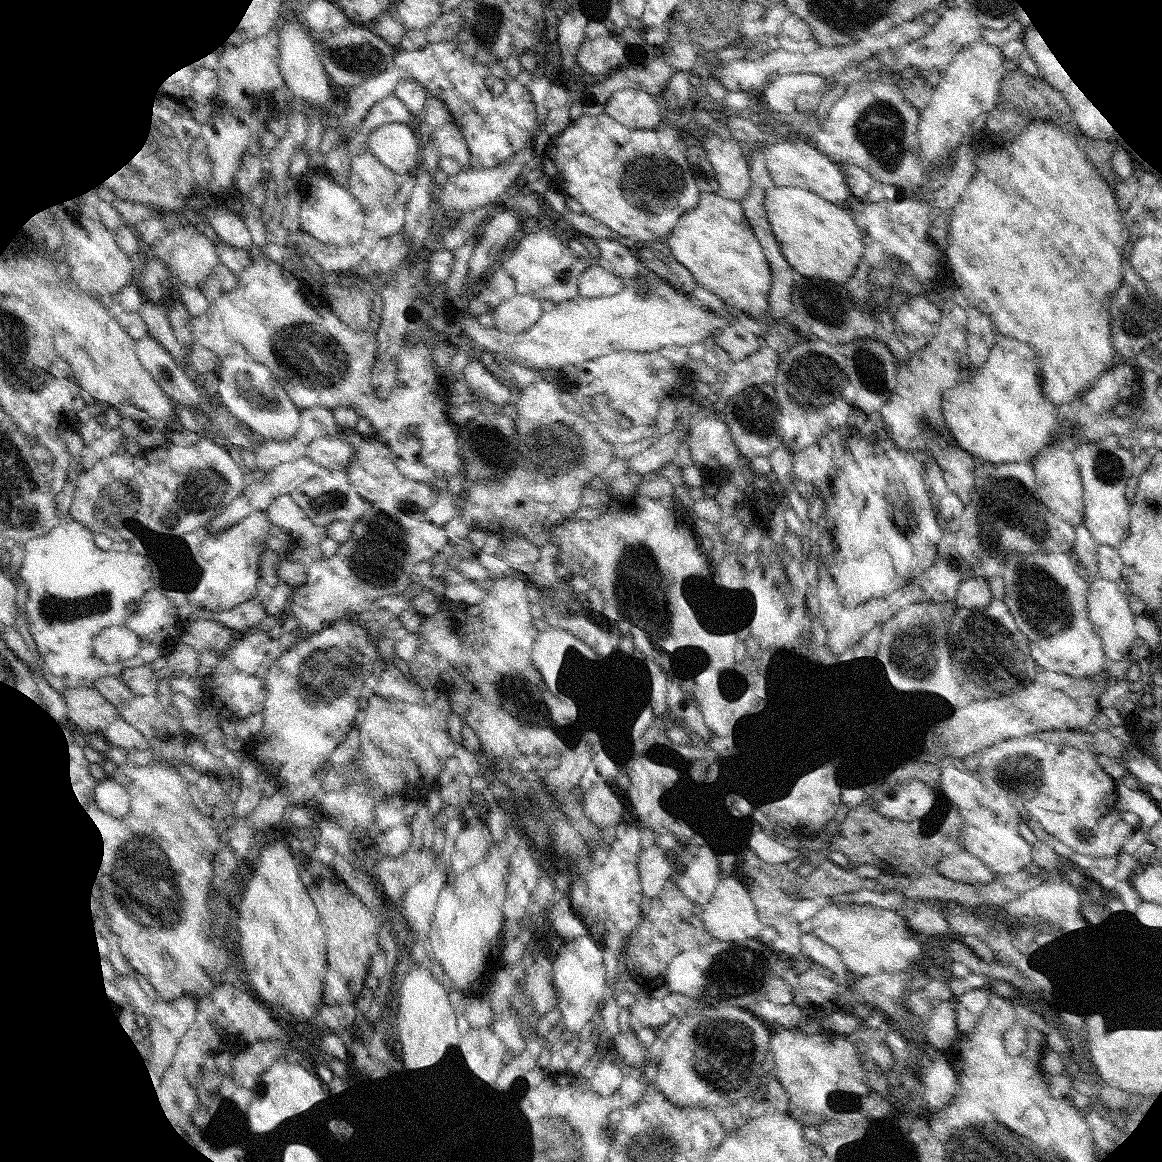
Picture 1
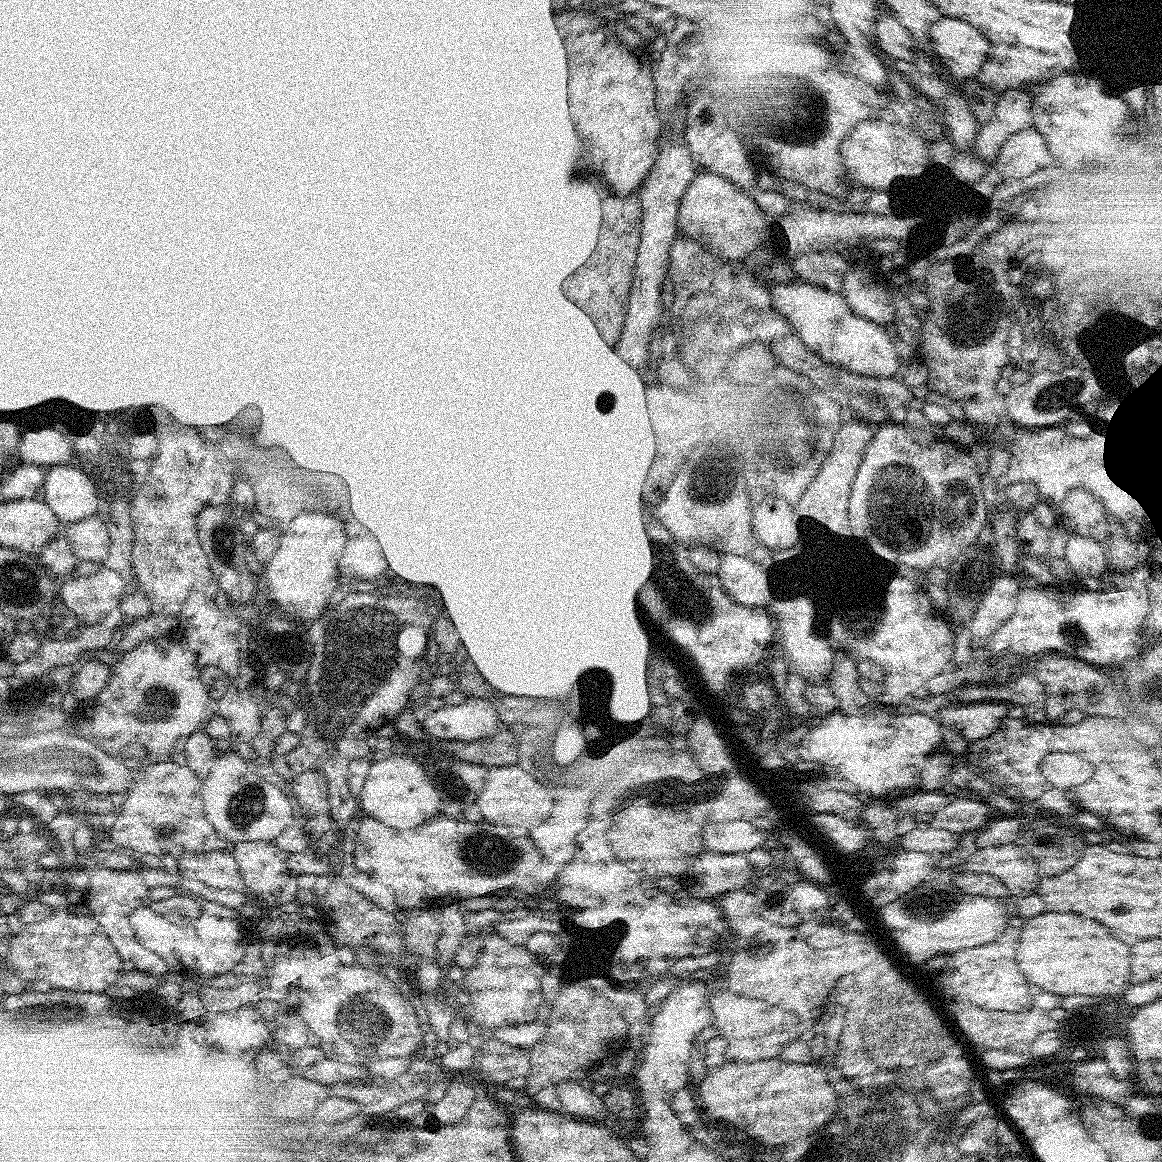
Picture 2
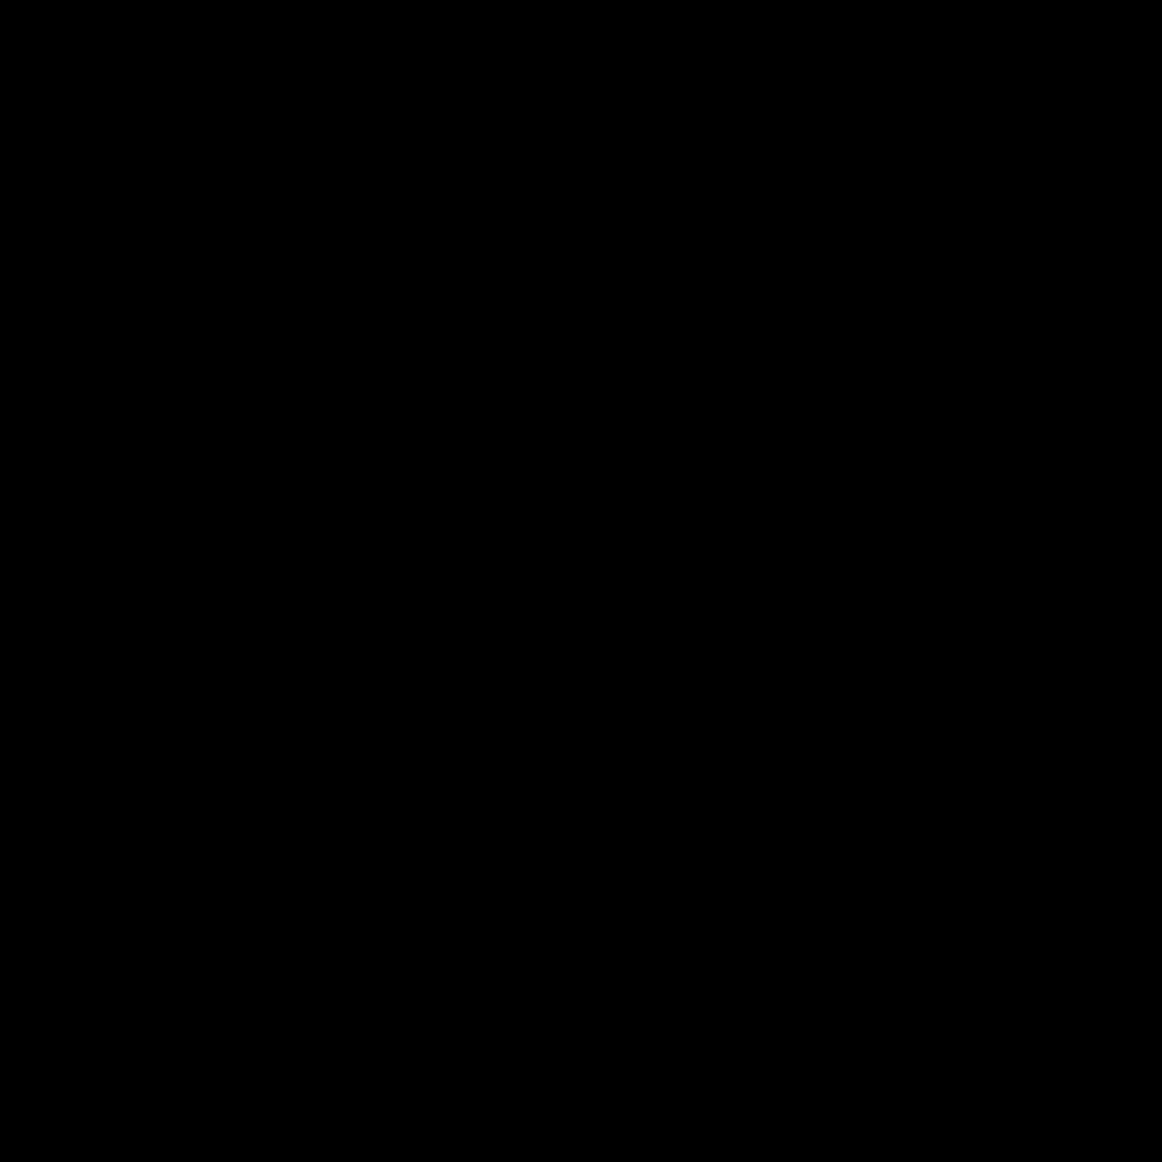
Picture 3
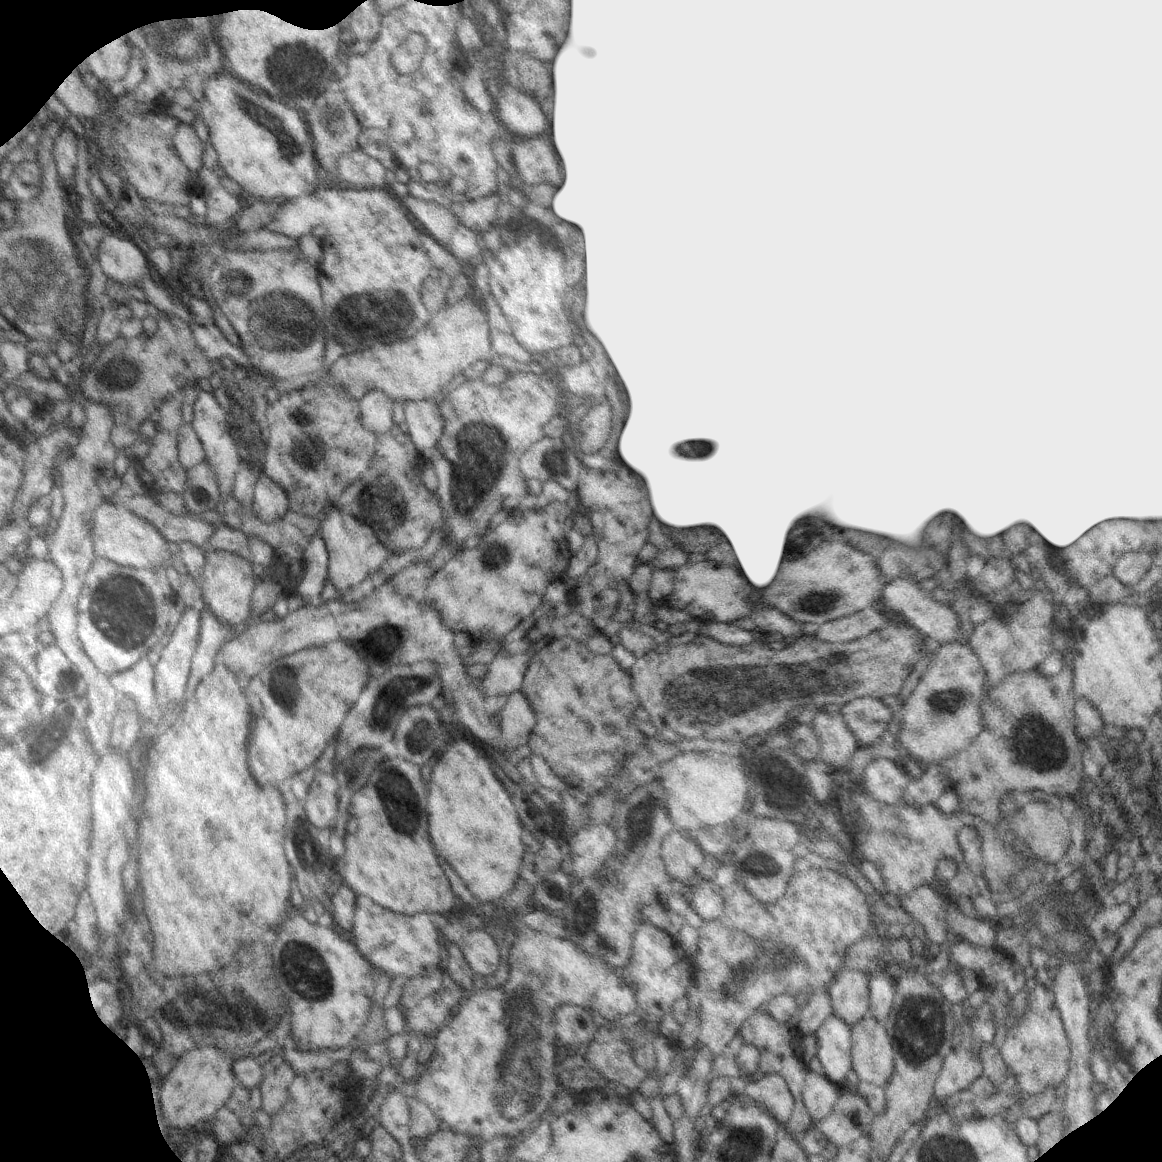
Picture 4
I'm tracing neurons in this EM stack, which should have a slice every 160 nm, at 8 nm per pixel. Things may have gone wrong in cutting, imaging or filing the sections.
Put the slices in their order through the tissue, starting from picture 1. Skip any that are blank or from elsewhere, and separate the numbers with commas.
1, 2, 4

